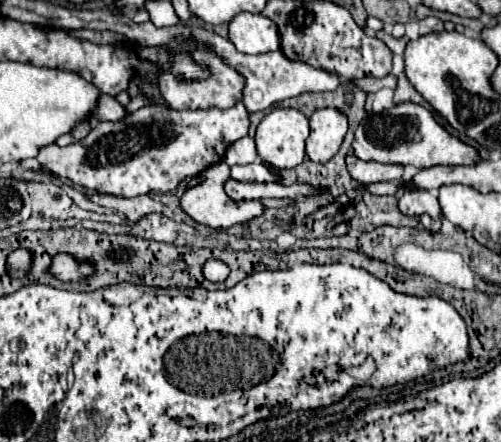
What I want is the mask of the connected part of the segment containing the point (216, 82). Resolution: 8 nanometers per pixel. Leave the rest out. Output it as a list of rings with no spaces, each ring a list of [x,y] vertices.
[[[192,39],[184,41],[184,43],[176,43],[174,49],[176,51],[188,51],[188,53],[192,53],[192,57],[198,63],[206,63],[210,67],[210,79],[202,79],[202,81],[176,81],[174,75],[162,73],[162,77],[160,77],[160,93],[162,93],[162,97],[166,99],[166,103],[170,107],[174,107],[174,109],[206,109],[206,107],[230,109],[232,105],[236,105],[242,99],[242,87],[244,87],[242,75],[236,73],[226,63],[222,63],[222,59],[218,55],[200,49]]]

